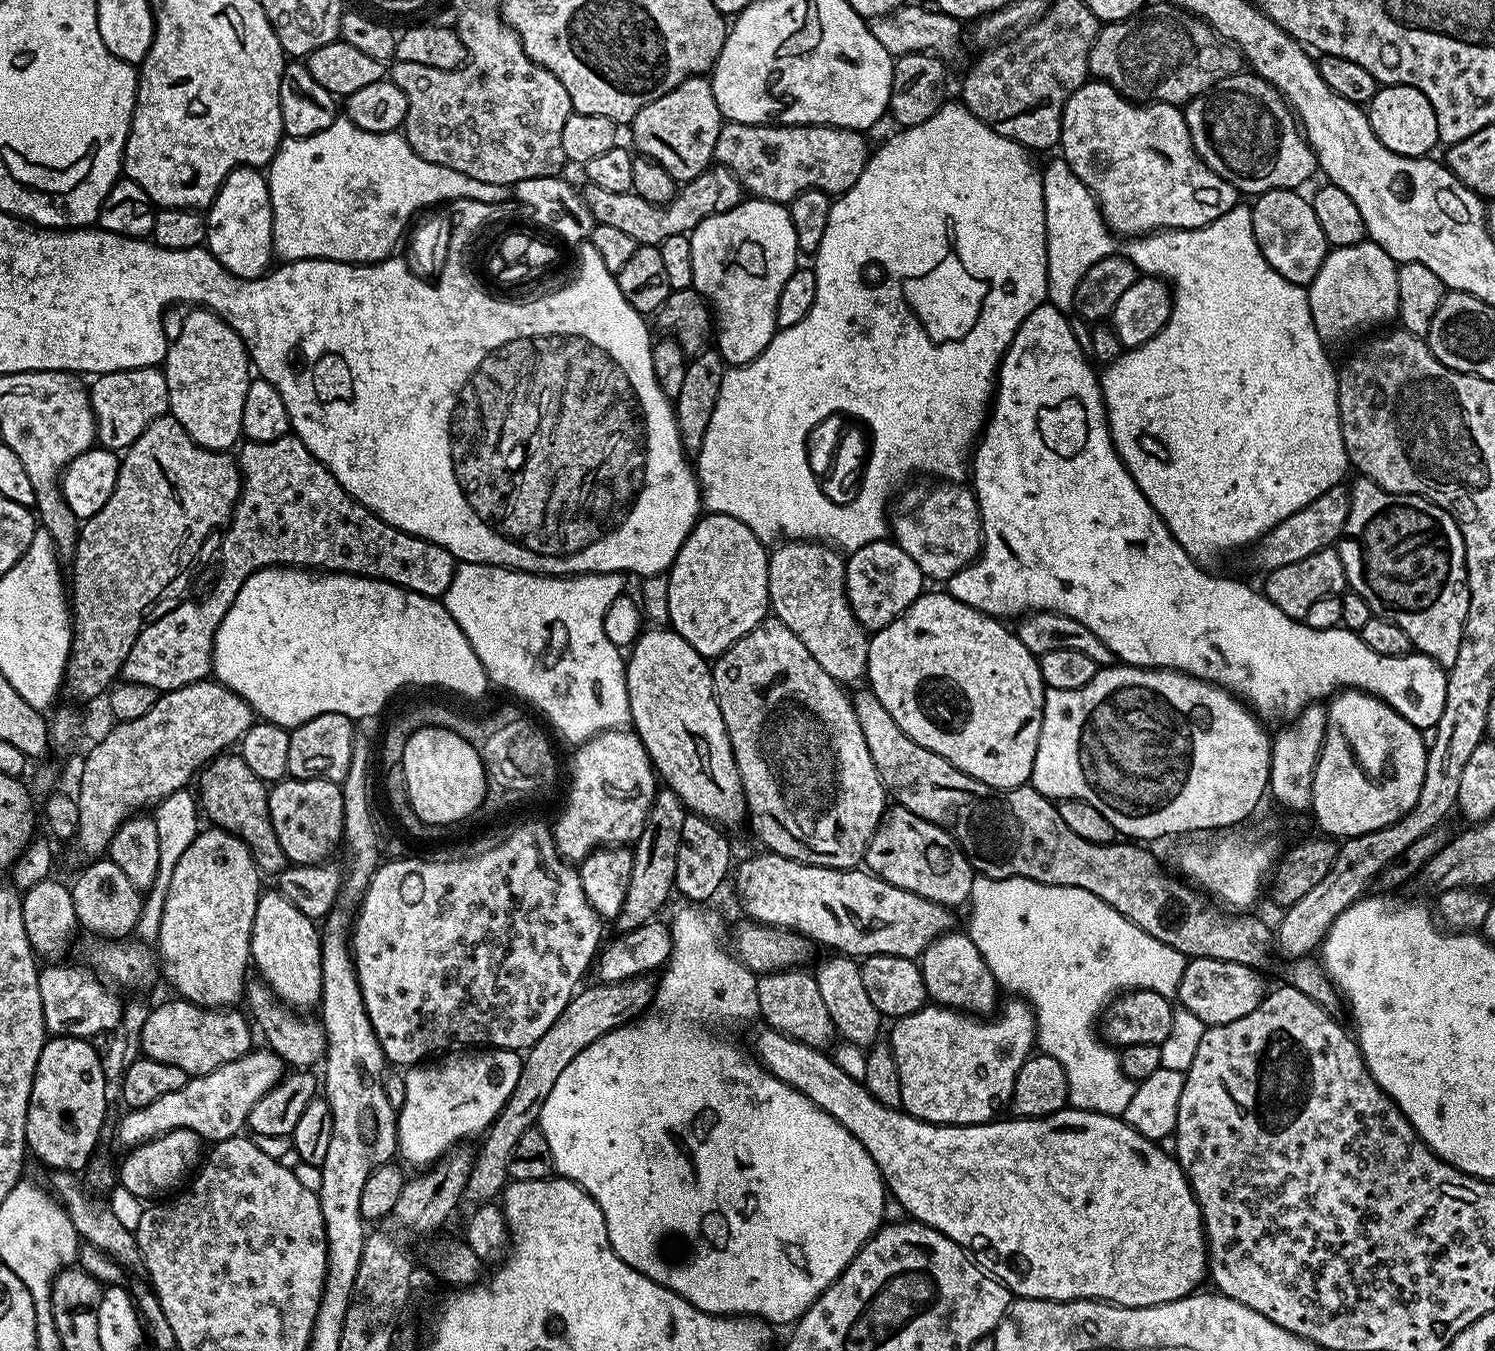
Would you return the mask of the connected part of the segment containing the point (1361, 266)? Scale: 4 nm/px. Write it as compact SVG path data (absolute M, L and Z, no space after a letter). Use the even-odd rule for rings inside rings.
M1365 238L1354 246L1332 248L1306 291L1310 314L1321 340L1340 340L1367 324L1384 324L1397 319L1398 264L1382 246Z

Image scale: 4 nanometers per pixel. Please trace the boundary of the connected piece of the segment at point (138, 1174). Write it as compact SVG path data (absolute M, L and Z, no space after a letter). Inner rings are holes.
M174 1130L144 1144L138 1144L127 1153L128 1157L118 1164L118 1184L130 1190L130 1194L141 1198L163 1197L160 1196L163 1192L176 1187L179 1189L185 1183L184 1175L187 1172L192 1174L197 1171L202 1160L200 1147L202 1147L201 1138L198 1134L194 1134L194 1130Z

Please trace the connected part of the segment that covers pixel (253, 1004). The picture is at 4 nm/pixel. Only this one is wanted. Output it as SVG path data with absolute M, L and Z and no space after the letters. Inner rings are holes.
M252 980L245 985L244 995L245 1005L248 1004L247 1011L253 1018L263 1036L266 1038L267 1047L280 1059L292 1068L305 1069L312 1068L323 1059L327 1051L327 1040L323 1025L317 1019L306 1018L304 1014L297 1014L293 1009L280 1002L272 989L261 980Z

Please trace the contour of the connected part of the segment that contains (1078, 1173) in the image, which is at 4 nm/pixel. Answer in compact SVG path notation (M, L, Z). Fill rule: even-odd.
M767 1026L761 1027L761 1032L756 1036L756 1052L754 1051L755 1059L759 1060L772 1075L777 1076L782 1082L786 1082L791 1088L797 1088L810 1102L814 1102L820 1107L823 1112L829 1112L838 1123L846 1130L850 1130L850 1134L854 1134L854 1138L858 1138L858 1142L862 1142L862 1146L866 1150L866 1154L870 1154L870 1158L874 1158L874 1162L878 1166L881 1176L884 1177L884 1183L887 1191L909 1212L913 1221L930 1226L934 1230L938 1230L946 1238L950 1238L958 1247L964 1249L965 1252L971 1254L976 1263L984 1269L985 1272L996 1277L1001 1284L1007 1286L1008 1291L1013 1297L1023 1298L1025 1300L1107 1300L1109 1304L1117 1304L1123 1308L1145 1308L1146 1306L1158 1306L1166 1302L1174 1302L1181 1300L1183 1296L1190 1296L1193 1292L1201 1287L1200 1284L1206 1280L1208 1276L1208 1245L1206 1243L1206 1233L1204 1230L1204 1220L1200 1217L1200 1207L1196 1201L1196 1196L1192 1193L1191 1186L1188 1185L1188 1180L1184 1176L1184 1171L1180 1169L1179 1163L1173 1157L1167 1156L1159 1149L1157 1141L1148 1140L1136 1129L1132 1129L1127 1122L1119 1116L1107 1116L1106 1114L1098 1114L1097 1112L1087 1112L1086 1110L1078 1110L1071 1106L1065 1106L1060 1112L1055 1112L1053 1116L1045 1116L1043 1118L1011 1118L1012 1120L1000 1120L1001 1118L993 1119L987 1124L966 1124L963 1126L937 1126L927 1124L924 1120L919 1120L908 1115L907 1112L900 1108L887 1108L884 1104L877 1102L872 1095L868 1093L867 1088L857 1077L846 1074L846 1070L842 1070L831 1055L818 1048L811 1048L802 1042L798 1042L794 1038L790 1038L786 1034L782 1034L778 1030Z

